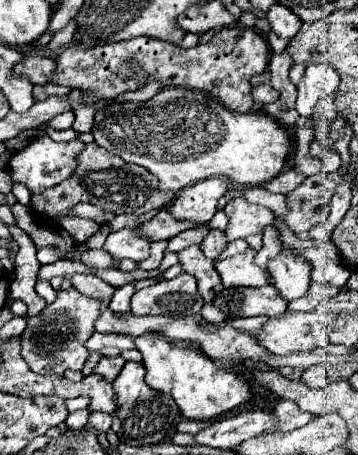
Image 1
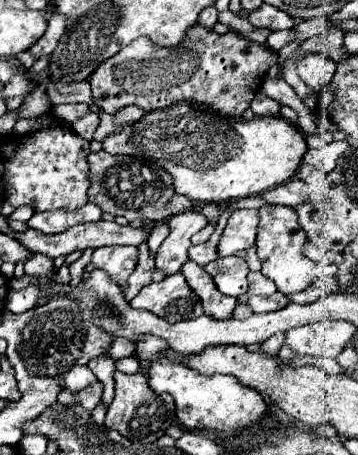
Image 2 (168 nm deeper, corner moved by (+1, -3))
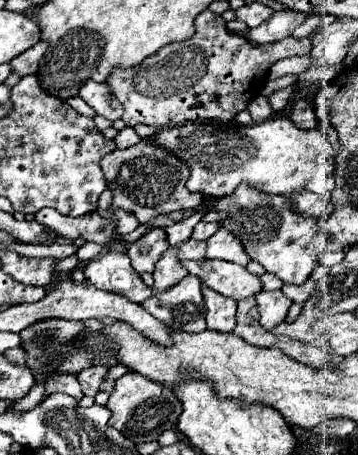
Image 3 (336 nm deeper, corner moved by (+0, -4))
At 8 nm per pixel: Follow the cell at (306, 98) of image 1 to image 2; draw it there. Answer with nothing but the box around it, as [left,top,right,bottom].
[297,53,335,91]

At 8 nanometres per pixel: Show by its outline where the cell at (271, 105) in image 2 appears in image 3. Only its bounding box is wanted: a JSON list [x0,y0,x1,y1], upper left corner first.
[248,94,274,122]

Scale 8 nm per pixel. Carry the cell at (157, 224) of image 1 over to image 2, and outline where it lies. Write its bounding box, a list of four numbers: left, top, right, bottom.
[15,221,149,259]

